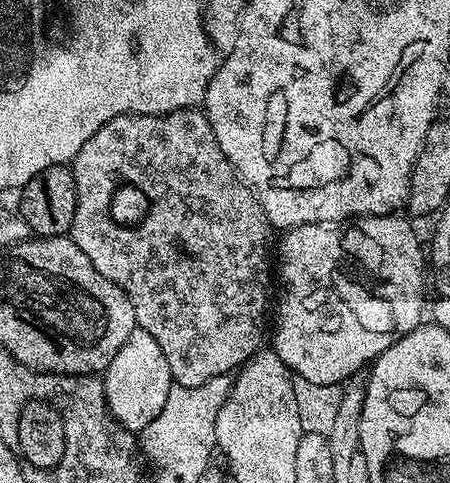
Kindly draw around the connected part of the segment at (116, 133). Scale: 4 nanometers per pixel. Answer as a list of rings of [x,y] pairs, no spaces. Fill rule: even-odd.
[[[190,108],[176,110],[170,114],[120,114],[107,124],[103,124],[71,163],[72,174],[77,193],[77,207],[71,229],[71,237],[75,244],[95,264],[95,268],[103,276],[107,276],[131,300],[135,308],[135,320],[140,329],[148,332],[155,339],[155,344],[167,356],[167,368],[171,368],[174,383],[196,388],[207,383],[212,377],[232,375],[234,371],[245,365],[258,350],[262,349],[261,333],[265,330],[265,301],[269,298],[269,278],[271,282],[271,227],[263,208],[253,196],[253,191],[238,178],[233,165],[223,156],[223,148],[219,148],[219,140],[215,140],[215,132],[211,128],[209,118],[200,109]],[[124,190],[138,190],[141,194],[121,194]]]

